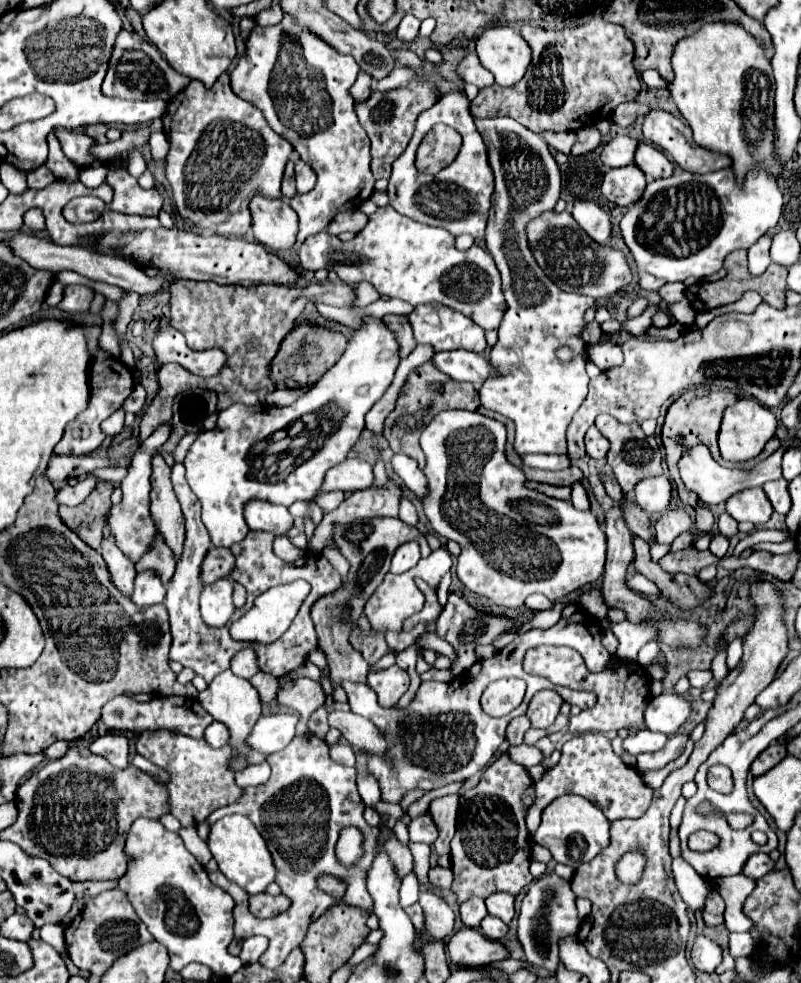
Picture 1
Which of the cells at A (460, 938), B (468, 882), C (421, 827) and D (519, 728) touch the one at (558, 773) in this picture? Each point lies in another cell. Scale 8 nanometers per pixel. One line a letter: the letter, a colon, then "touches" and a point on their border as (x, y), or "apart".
A: apart
B: touches (528, 809)
C: apart
D: apart

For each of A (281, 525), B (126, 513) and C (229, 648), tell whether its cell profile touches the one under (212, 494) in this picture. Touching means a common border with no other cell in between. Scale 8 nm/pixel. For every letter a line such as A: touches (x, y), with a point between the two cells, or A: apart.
A: touches (259, 499)
B: apart
C: touches (199, 503)

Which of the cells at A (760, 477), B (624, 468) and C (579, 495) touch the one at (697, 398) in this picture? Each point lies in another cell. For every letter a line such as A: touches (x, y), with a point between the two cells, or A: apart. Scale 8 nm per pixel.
A: touches (706, 446)
B: touches (663, 456)
C: apart

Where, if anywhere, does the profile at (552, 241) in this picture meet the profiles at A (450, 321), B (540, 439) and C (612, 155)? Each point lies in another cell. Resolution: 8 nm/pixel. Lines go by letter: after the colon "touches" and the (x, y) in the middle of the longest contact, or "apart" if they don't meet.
A: apart
B: touches (539, 264)
C: apart

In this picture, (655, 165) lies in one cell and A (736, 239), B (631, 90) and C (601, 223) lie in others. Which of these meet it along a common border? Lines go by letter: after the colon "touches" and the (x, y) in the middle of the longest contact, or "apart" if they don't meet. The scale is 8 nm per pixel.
A: touches (663, 177)
B: apart
C: apart

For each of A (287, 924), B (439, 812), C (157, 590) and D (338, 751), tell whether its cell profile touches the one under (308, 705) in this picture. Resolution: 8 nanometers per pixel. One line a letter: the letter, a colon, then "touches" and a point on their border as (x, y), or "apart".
A: touches (302, 735)
B: apart
C: apart
D: apart

